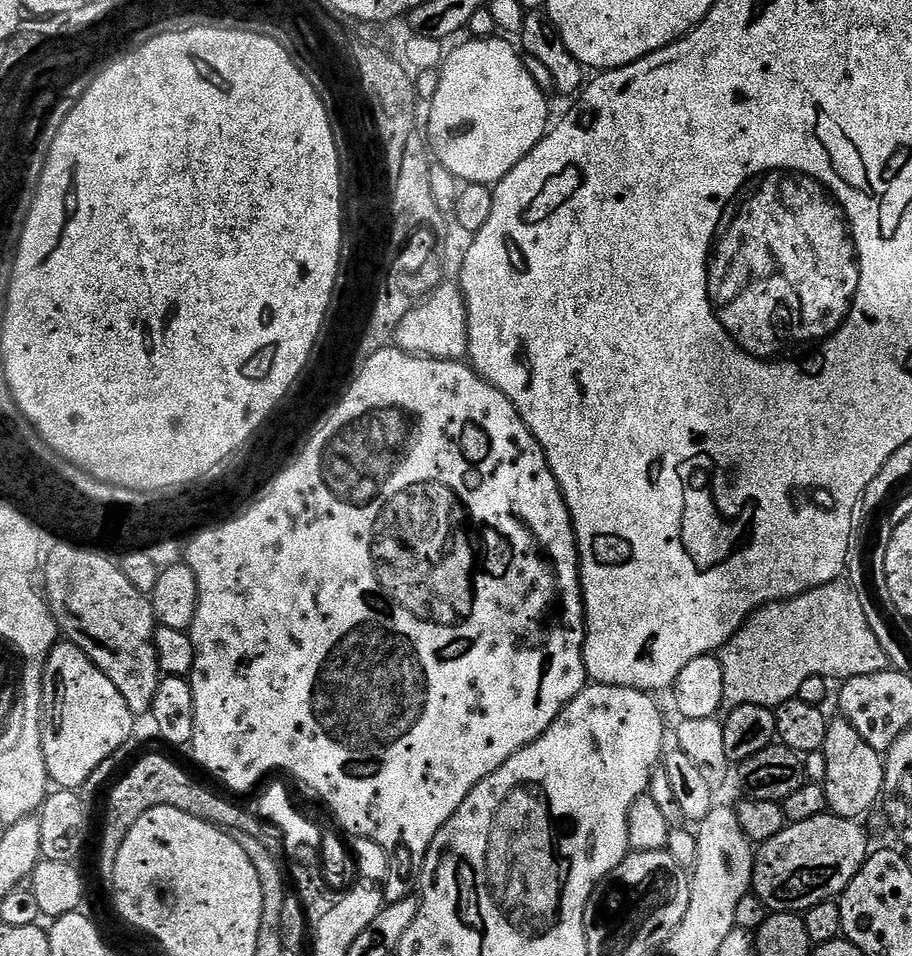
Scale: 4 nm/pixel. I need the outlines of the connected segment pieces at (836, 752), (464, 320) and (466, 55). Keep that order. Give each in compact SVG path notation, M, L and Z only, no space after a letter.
M836 718L829 723L826 742L822 749L824 756L824 777L822 783L826 790L828 812L833 816L841 816L847 820L860 818L863 812L868 812L876 804L880 791L886 788L886 760L881 753L874 750L874 746L866 746L866 741L850 726L850 722L843 718Z
M459 283L439 284L418 306L414 306L414 310L410 310L410 314L406 314L406 318L402 318L402 322L396 324L394 335L395 347L411 356L463 361L468 354L468 311Z
M468 38L465 44L458 45L452 53L449 51L443 57L443 63L440 64L438 69L440 81L438 82L437 94L426 108L428 110L426 139L430 145L435 163L446 166L446 170L450 170L450 174L464 184L487 184L489 186L499 184L501 178L510 174L510 170L514 170L514 166L518 166L518 162L522 162L522 158L526 158L526 154L530 154L530 150L534 150L534 146L538 146L538 142L544 136L544 133L549 131L550 120L548 124L548 96L546 92L535 84L530 70L526 70L526 66L523 64L523 55L518 51L517 45L508 38Z

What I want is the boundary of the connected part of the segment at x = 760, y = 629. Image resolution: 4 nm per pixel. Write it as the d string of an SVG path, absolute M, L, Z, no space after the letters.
M844 583L823 584L792 600L766 604L744 621L734 638L730 638L730 642L718 653L722 678L726 682L724 702L729 709L753 704L775 710L787 700L799 697L806 678L823 676L843 682L862 674L889 671L886 650L882 650L878 638L874 638L874 630L870 630L870 622L866 622L866 613L862 611L862 602L858 602L856 588Z

